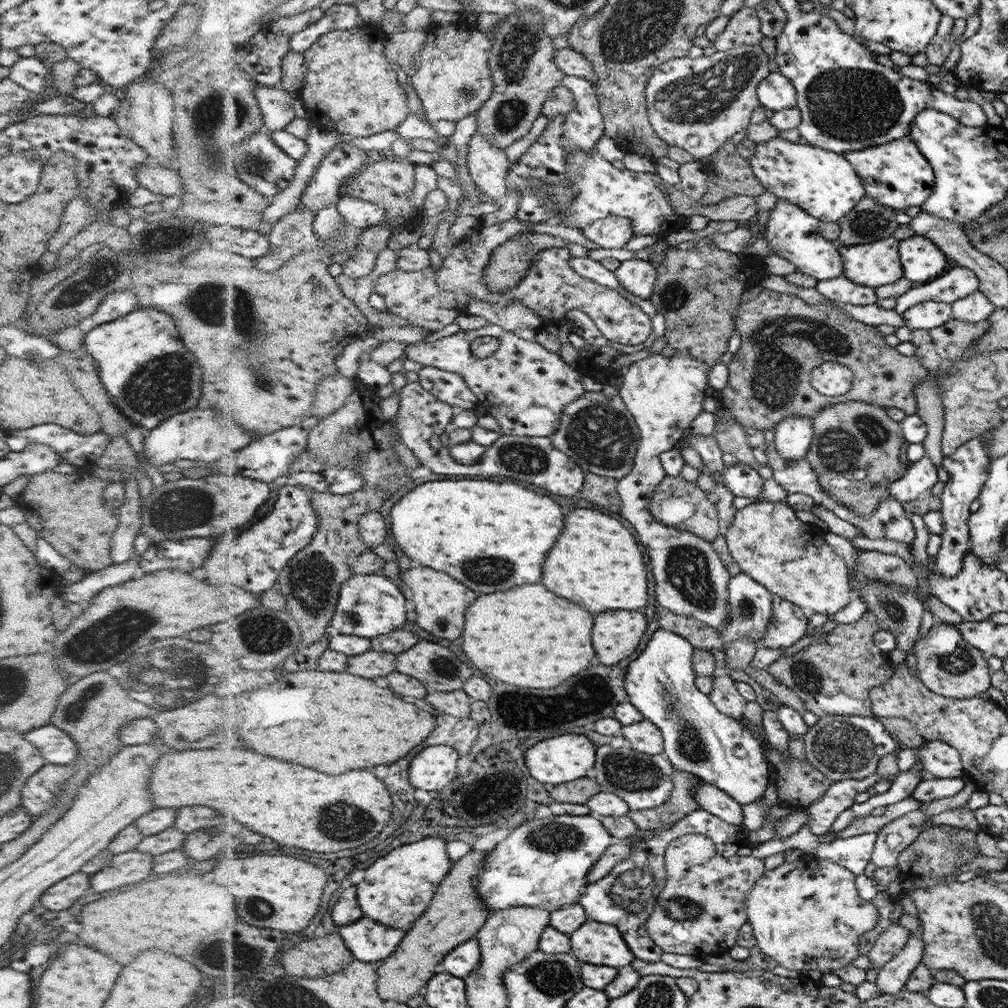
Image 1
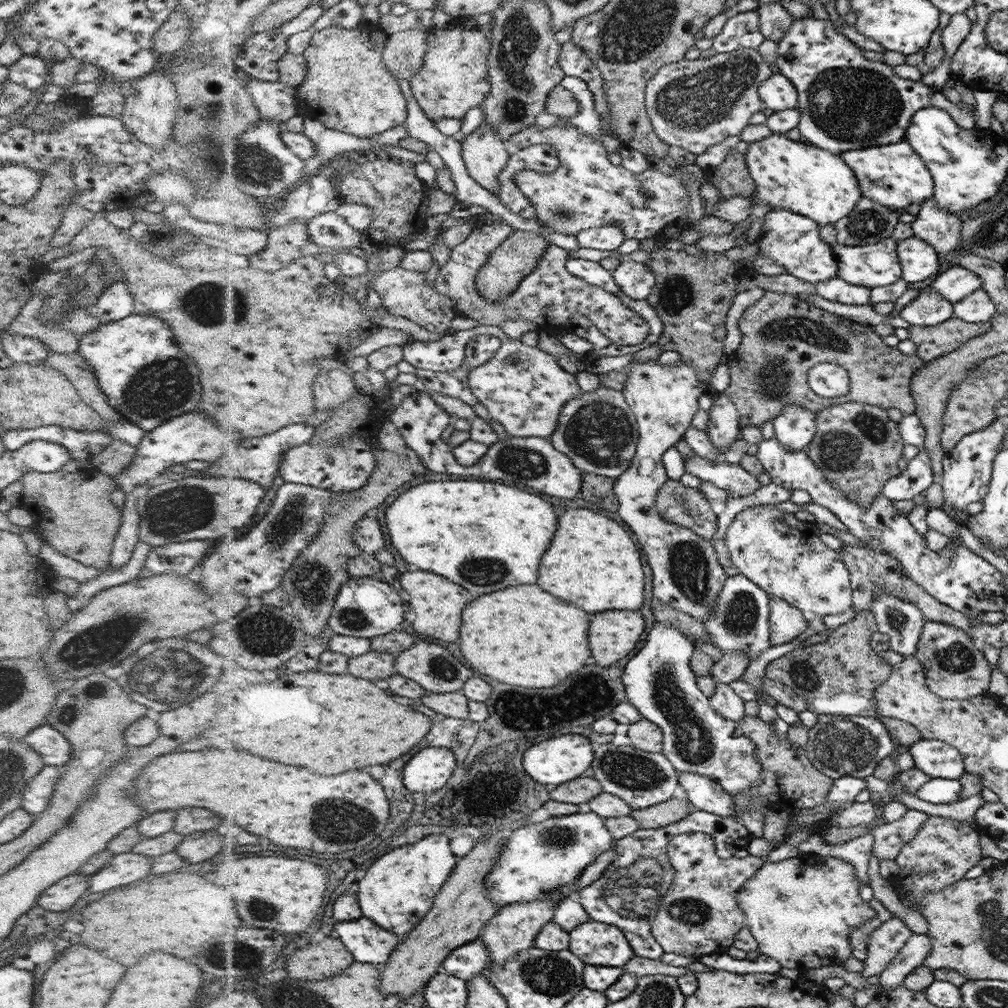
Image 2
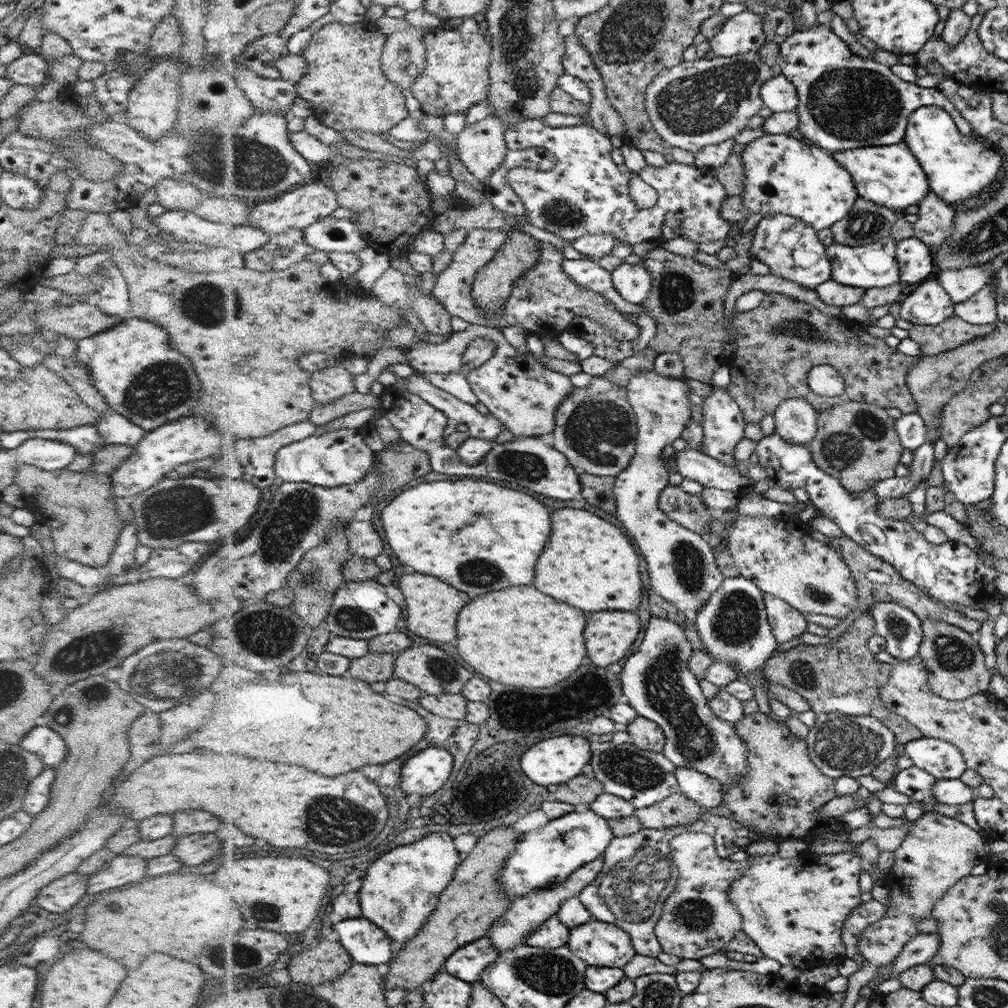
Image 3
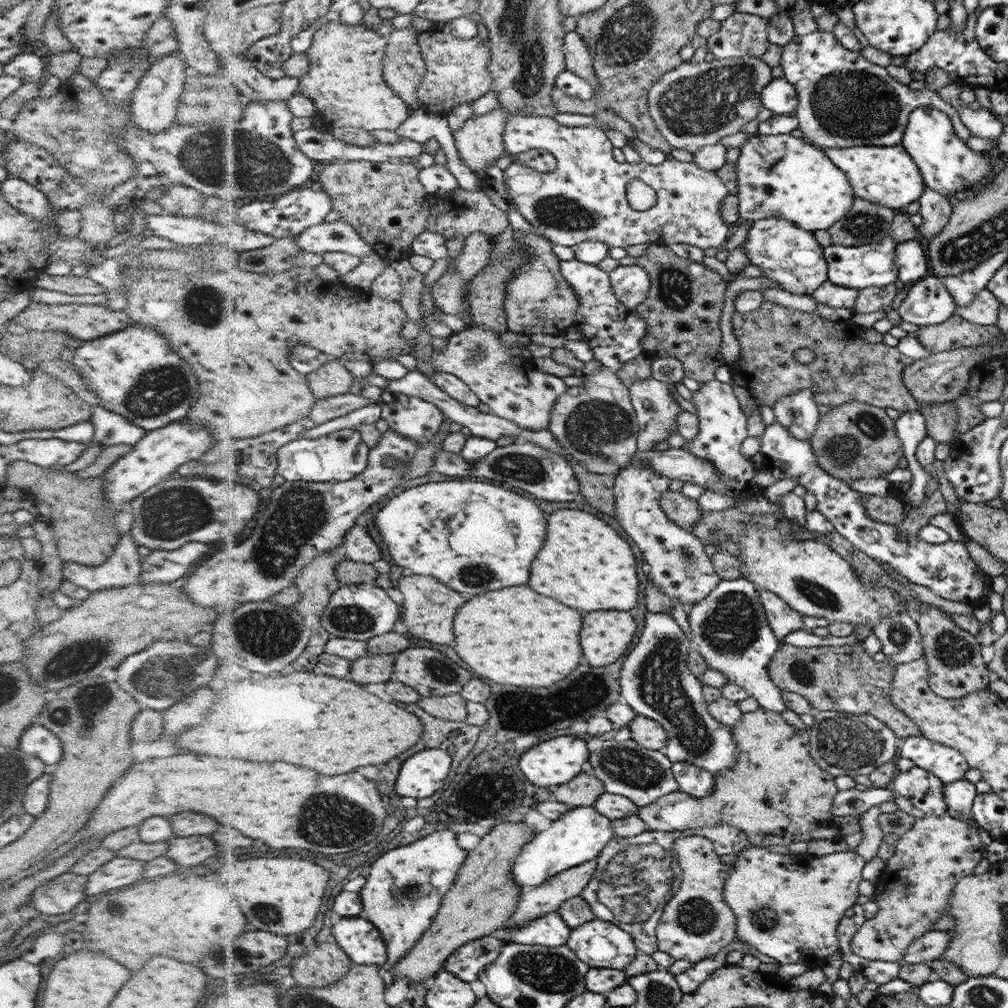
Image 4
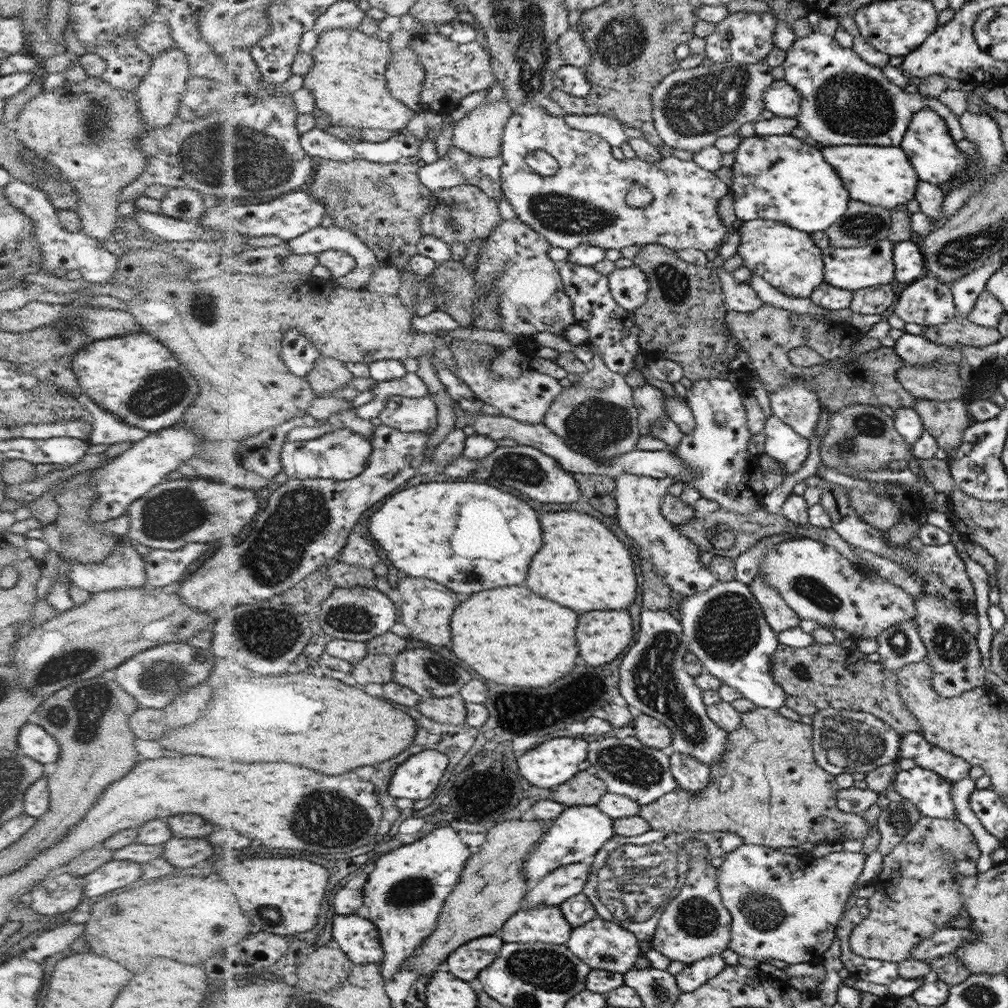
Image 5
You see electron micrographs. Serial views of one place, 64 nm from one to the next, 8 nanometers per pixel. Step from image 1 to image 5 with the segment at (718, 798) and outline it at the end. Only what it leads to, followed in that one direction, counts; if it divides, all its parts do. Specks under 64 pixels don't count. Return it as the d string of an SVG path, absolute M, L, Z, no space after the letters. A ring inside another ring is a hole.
M669 753L671 758L671 770L674 773L678 788L684 788L688 792L704 790L710 784L710 768L706 764L698 762L695 758L686 754Z

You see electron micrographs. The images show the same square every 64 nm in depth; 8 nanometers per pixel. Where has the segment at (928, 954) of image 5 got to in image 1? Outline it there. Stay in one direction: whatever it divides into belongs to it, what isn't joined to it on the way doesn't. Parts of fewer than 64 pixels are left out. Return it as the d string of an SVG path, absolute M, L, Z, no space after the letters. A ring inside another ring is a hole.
M911 936L898 956L891 958L878 970L876 986L884 994L896 994L905 988L910 973L922 962L924 940Z

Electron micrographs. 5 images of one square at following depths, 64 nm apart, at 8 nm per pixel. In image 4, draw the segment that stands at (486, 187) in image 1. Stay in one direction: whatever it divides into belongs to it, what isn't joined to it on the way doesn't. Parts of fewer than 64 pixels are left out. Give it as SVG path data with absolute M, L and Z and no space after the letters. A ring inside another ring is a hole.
M497 109L472 117L461 129L455 132L457 148L461 159L476 175L482 175L506 154L504 133L508 114L505 109Z

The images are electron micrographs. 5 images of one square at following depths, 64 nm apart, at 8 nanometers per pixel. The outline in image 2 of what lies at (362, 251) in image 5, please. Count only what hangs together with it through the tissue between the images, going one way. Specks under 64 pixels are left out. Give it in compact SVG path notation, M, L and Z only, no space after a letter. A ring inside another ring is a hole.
M338 212L322 213L309 224L313 240L327 251L339 251L360 247L362 231L354 228L348 220Z

